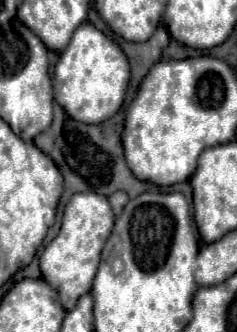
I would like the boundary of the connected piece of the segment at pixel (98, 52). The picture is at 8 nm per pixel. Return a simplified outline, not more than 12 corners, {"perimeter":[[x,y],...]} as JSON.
{"perimeter":[[82,23],[54,67],[54,101],[98,125],[122,107],[130,63]]}

